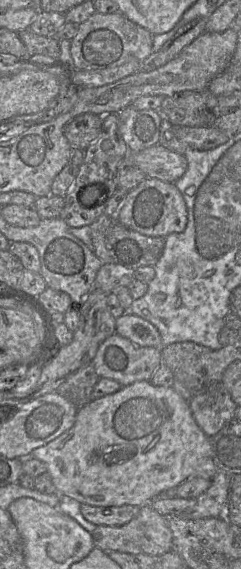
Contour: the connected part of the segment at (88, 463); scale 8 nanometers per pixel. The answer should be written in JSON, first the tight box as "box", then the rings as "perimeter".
{"box":[32,381,217,506],"perimeter":[[[137,381],[133,384],[123,386],[119,391],[92,400],[90,403],[78,409],[74,425],[63,434],[48,444],[38,447],[32,451],[33,458],[43,461],[47,466],[47,473],[61,496],[69,496],[81,504],[92,506],[121,506],[135,505],[143,506],[149,504],[157,496],[168,489],[175,489],[188,479],[202,477],[211,479],[217,473],[217,468],[212,458],[212,446],[210,437],[207,436],[196,423],[189,402],[184,399],[173,387],[155,386],[151,381]]]}

